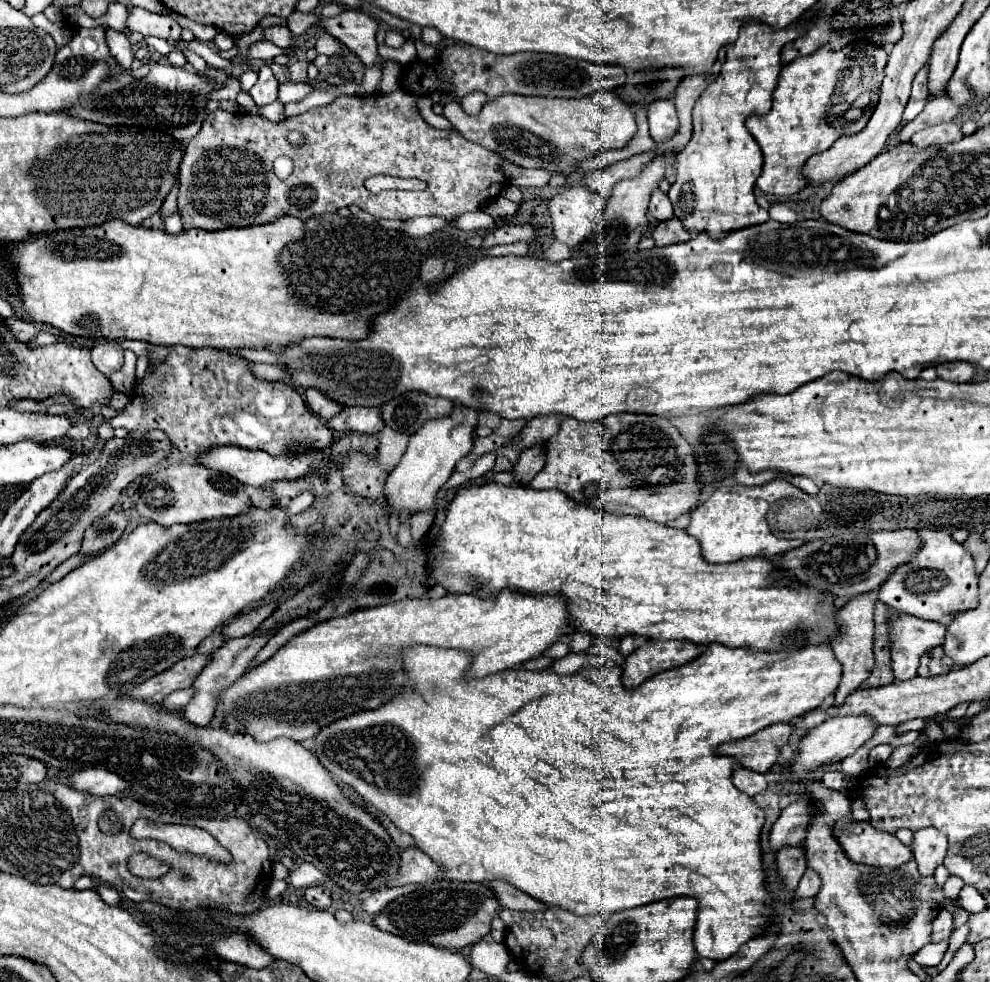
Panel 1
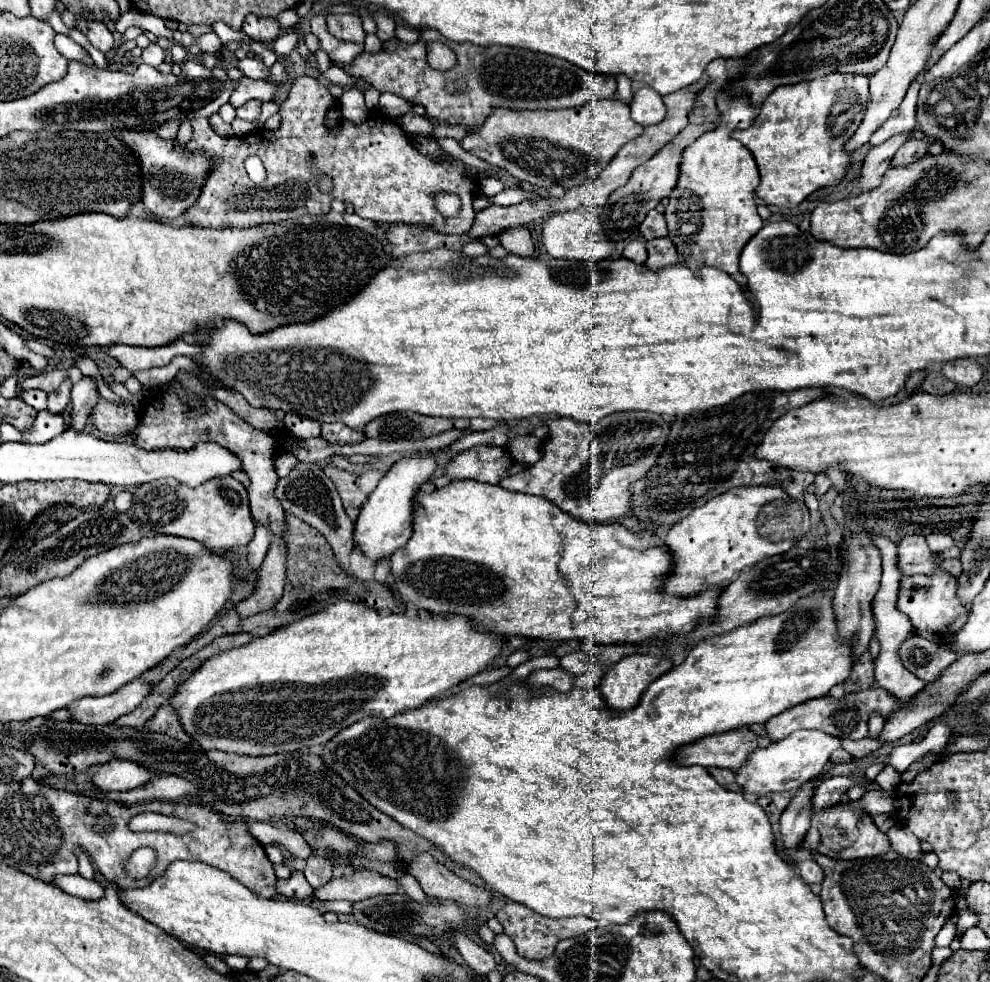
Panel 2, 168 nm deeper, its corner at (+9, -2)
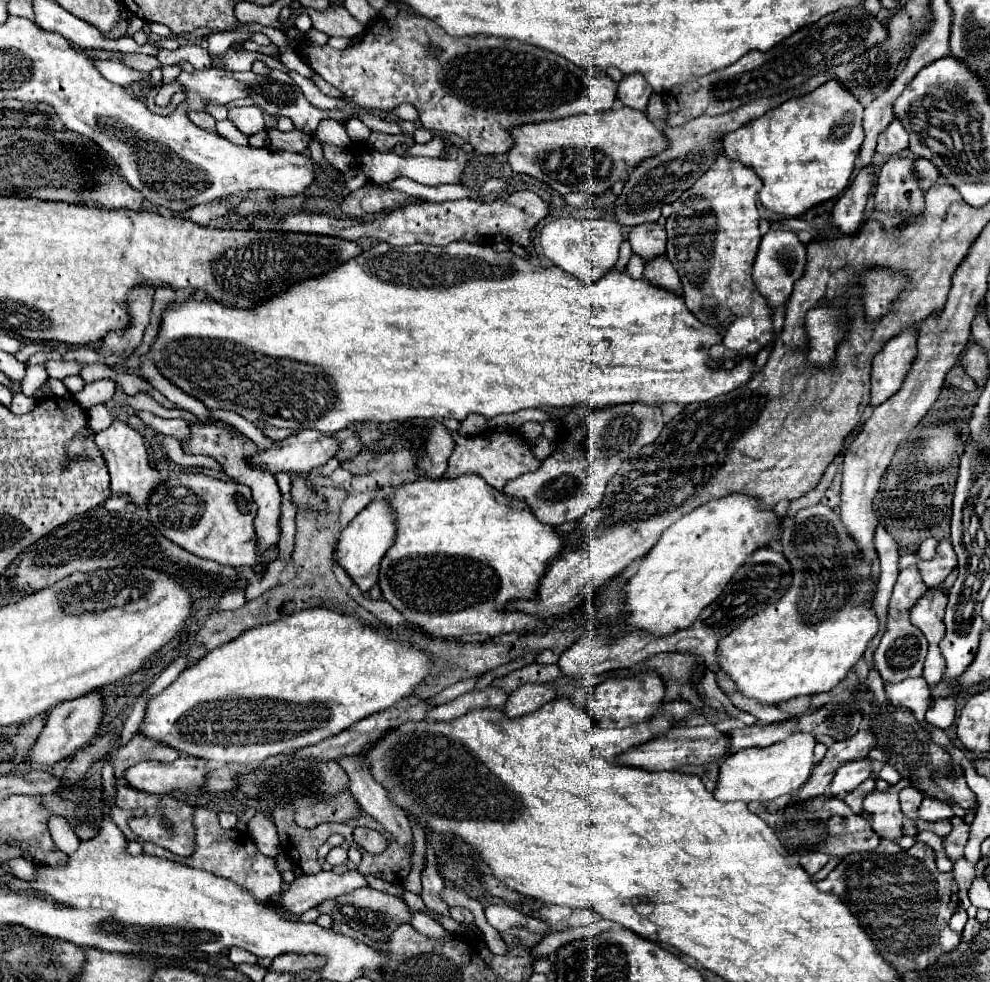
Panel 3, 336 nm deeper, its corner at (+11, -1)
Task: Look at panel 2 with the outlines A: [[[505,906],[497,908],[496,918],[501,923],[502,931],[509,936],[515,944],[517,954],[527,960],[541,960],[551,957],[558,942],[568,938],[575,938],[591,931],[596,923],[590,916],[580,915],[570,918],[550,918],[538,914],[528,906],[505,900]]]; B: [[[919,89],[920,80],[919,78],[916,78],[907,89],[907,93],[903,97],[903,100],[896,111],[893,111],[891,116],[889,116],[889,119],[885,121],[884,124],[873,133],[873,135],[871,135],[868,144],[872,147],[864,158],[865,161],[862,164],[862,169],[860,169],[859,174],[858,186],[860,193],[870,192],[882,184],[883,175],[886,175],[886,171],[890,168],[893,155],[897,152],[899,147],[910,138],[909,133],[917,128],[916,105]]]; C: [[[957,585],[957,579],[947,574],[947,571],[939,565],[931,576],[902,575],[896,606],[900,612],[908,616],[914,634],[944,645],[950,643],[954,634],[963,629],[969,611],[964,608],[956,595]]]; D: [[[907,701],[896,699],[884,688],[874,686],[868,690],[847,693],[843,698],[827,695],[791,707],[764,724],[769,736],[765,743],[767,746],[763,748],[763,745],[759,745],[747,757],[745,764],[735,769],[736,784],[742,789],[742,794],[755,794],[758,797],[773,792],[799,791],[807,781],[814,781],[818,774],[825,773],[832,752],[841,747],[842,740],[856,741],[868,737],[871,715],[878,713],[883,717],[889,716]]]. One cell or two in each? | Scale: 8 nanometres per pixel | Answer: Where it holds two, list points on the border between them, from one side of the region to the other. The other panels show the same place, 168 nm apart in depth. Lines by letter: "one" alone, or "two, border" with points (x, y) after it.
A: one
B: two, border (908, 134), (892, 135), (885, 141), (872, 147)
C: one
D: two, border (842, 739), (818, 729), (801, 728), (792, 731), (783, 739), (767, 742)

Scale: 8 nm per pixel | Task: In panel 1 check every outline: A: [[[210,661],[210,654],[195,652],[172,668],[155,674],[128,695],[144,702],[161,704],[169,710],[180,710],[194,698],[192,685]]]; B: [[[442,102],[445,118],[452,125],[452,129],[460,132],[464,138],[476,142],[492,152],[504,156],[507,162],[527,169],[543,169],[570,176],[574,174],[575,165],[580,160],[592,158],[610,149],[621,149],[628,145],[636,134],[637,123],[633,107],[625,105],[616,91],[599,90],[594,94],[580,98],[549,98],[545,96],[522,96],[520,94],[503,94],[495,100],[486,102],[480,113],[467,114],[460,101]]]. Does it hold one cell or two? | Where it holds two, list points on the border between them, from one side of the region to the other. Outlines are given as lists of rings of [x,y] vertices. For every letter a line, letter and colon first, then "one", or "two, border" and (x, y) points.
A: two, border (191, 687), (172, 691), (161, 703)
B: one

